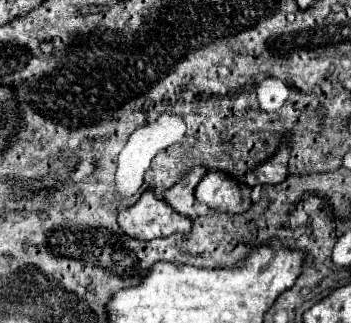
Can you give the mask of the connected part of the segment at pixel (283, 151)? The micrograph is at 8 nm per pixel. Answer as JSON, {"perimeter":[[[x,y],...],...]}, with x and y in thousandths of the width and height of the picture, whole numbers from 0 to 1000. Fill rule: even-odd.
{"perimeter":[[[815,440],[798,452],[792,477],[769,495],[752,502],[752,514],[729,514],[724,526],[712,526],[712,539],[695,545],[701,576],[781,576],[809,563],[809,551],[821,545],[821,483],[826,483],[826,452],[815,452]]]}

